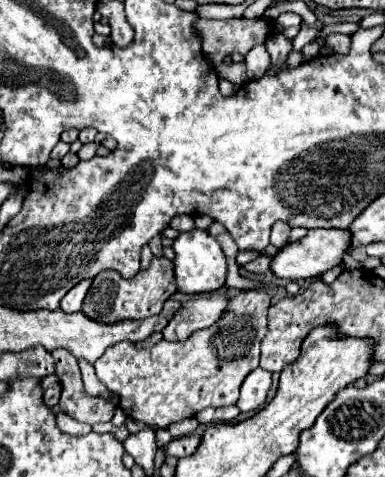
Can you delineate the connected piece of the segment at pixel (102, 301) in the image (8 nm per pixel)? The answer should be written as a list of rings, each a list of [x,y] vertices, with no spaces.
[[[154,257],[148,269],[142,269],[136,277],[124,279],[116,271],[102,271],[94,277],[90,291],[86,293],[82,311],[100,323],[116,323],[122,319],[146,319],[158,315],[164,301],[172,295],[172,261],[166,257]]]

